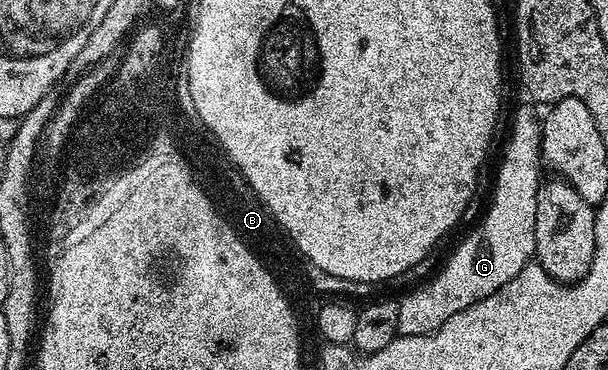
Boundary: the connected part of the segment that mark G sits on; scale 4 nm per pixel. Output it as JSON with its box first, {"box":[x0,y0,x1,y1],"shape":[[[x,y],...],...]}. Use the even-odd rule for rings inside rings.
{"box":[398,105,543,334],"shape":[[[532,105],[521,106],[513,118],[501,163],[497,166],[497,179],[493,182],[493,195],[481,223],[458,244],[445,267],[430,282],[418,290],[399,298],[398,331],[401,334],[430,334],[439,328],[455,312],[471,308],[479,300],[499,292],[507,280],[515,280],[528,262],[534,261],[535,216],[537,215],[537,189],[543,181],[541,161],[542,119],[532,110]]]}

